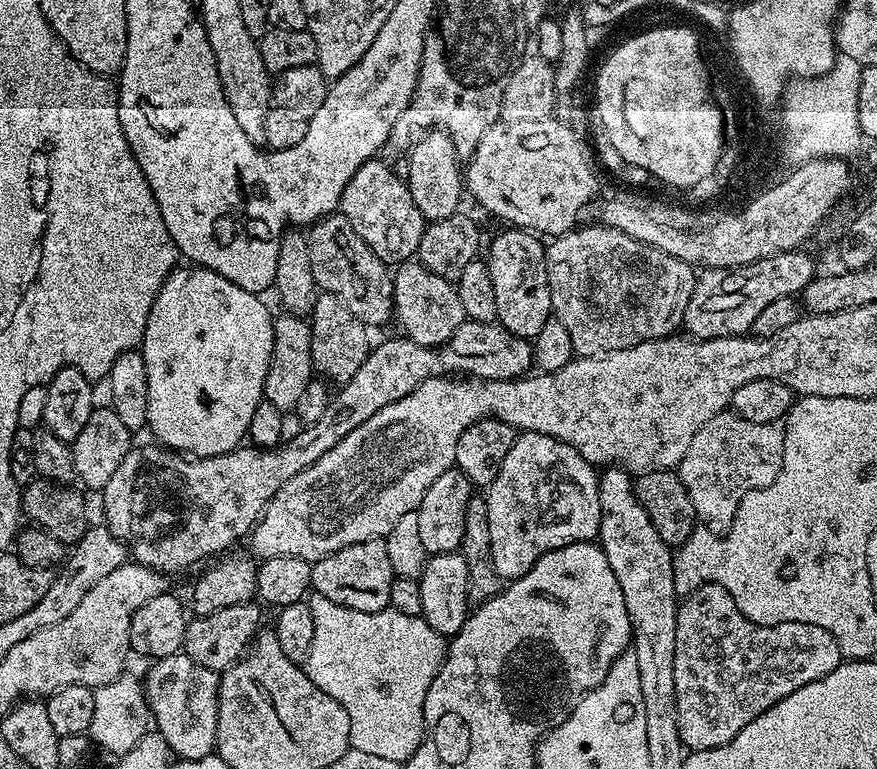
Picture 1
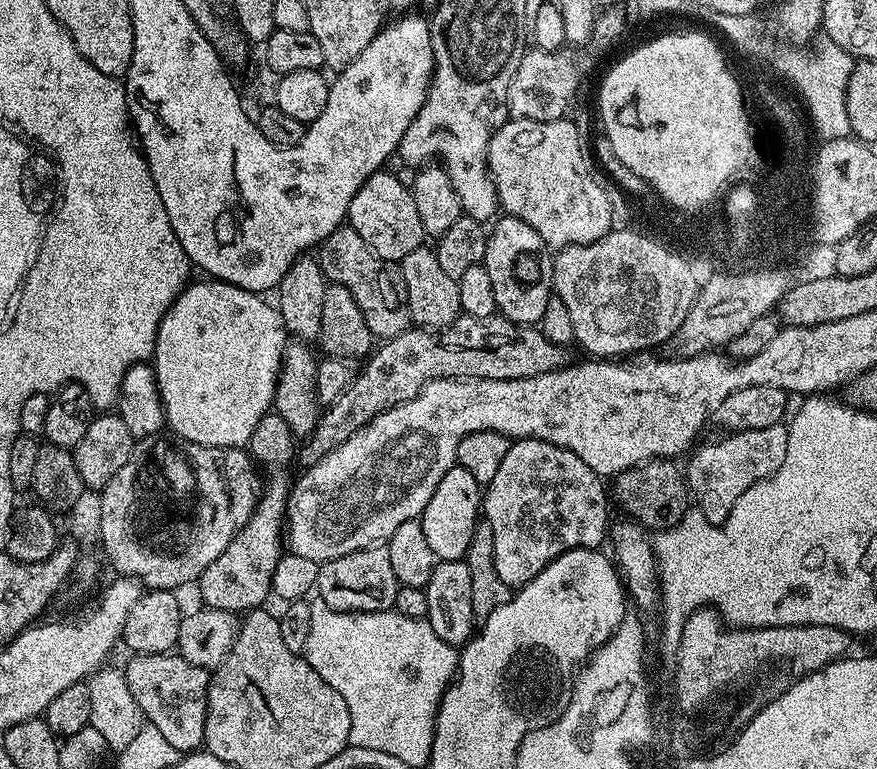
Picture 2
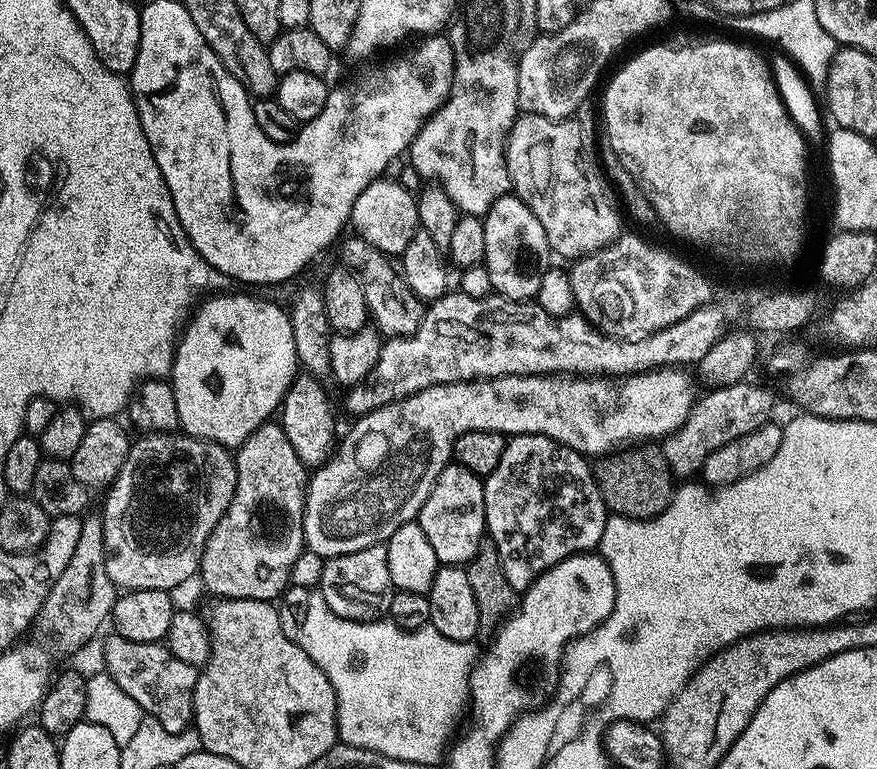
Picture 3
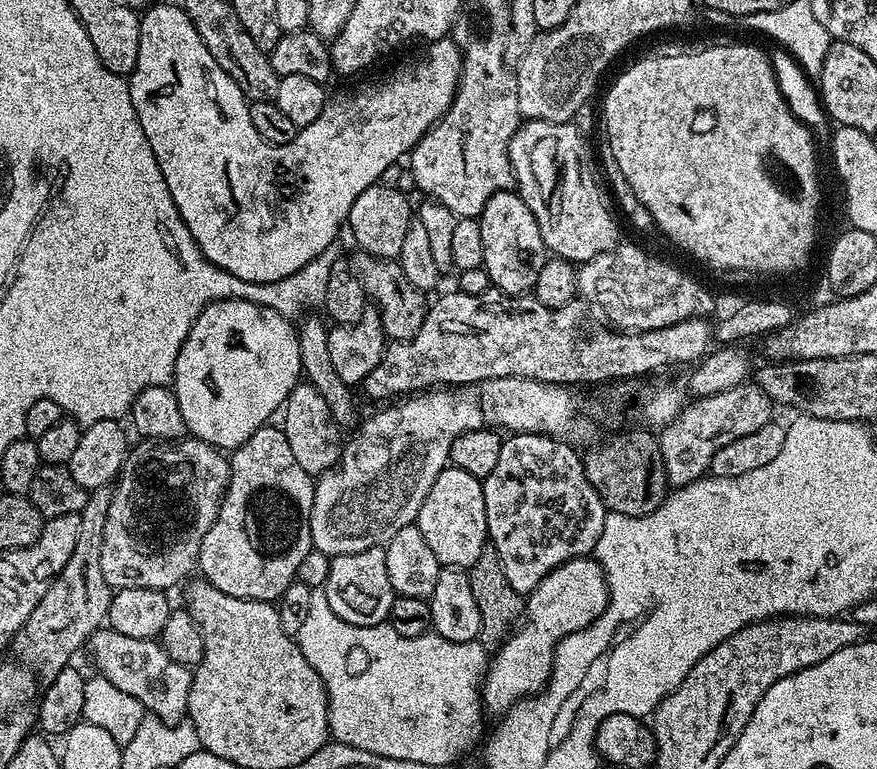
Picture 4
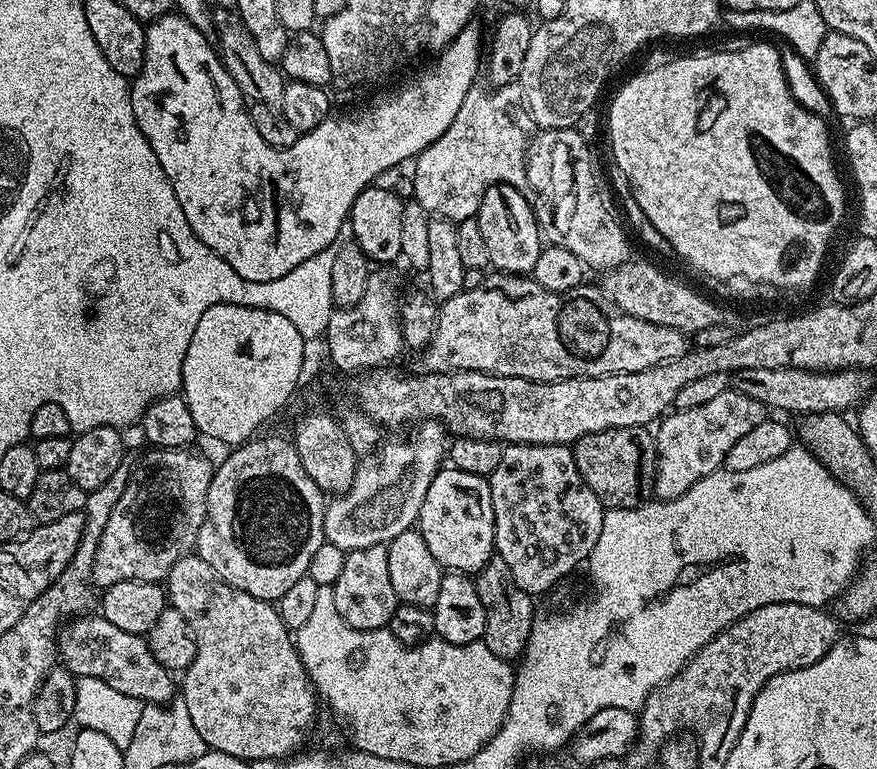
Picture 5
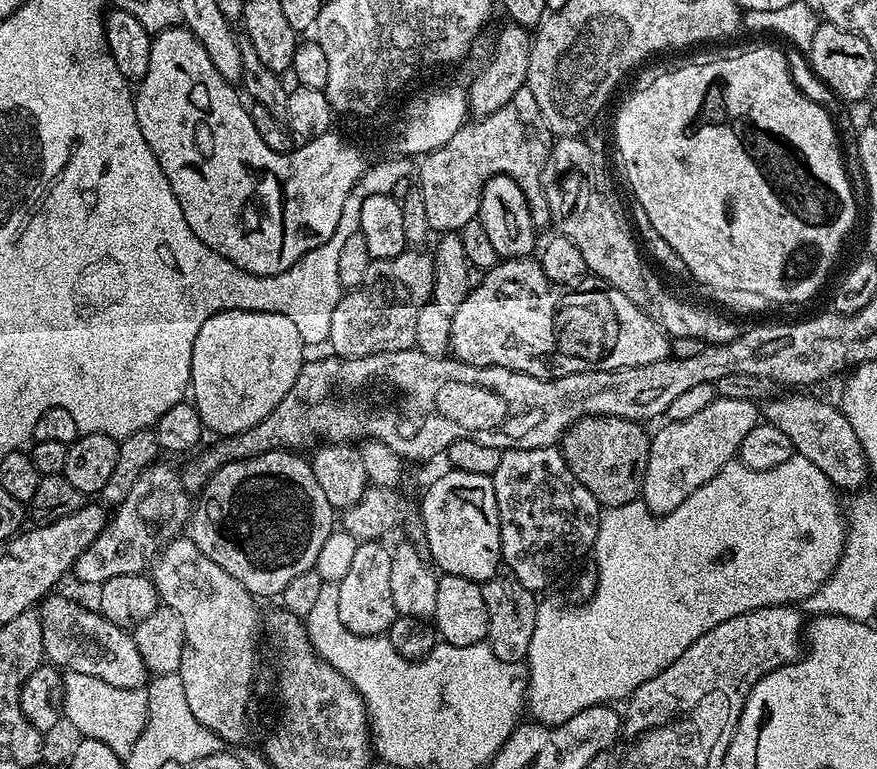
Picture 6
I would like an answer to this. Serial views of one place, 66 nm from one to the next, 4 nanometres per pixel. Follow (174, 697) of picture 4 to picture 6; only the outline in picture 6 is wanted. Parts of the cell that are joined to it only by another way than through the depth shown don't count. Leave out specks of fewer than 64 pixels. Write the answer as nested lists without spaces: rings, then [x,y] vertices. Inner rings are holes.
[[[49,594],[40,601],[38,611],[42,622],[42,646],[47,663],[67,672],[90,674],[90,678],[98,678],[102,682],[110,682],[110,686],[119,688],[144,688],[149,683],[150,673],[146,662],[142,662],[142,654],[138,654],[138,646],[134,642],[131,631],[114,626],[99,611],[83,608],[76,600],[67,600],[64,596]]]

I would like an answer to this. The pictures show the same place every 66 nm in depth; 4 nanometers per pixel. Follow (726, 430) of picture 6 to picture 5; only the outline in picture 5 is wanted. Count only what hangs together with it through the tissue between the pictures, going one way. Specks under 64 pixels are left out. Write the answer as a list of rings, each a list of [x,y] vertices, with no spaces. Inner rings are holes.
[[[729,390],[718,394],[710,402],[702,406],[694,406],[694,410],[672,410],[659,421],[655,429],[656,442],[656,483],[654,496],[657,501],[673,500],[694,482],[719,472],[724,467],[726,454],[730,454],[730,446],[738,442],[745,434],[750,434],[758,422],[766,418],[766,409],[762,402],[754,402],[754,398],[746,398],[746,394]]]

